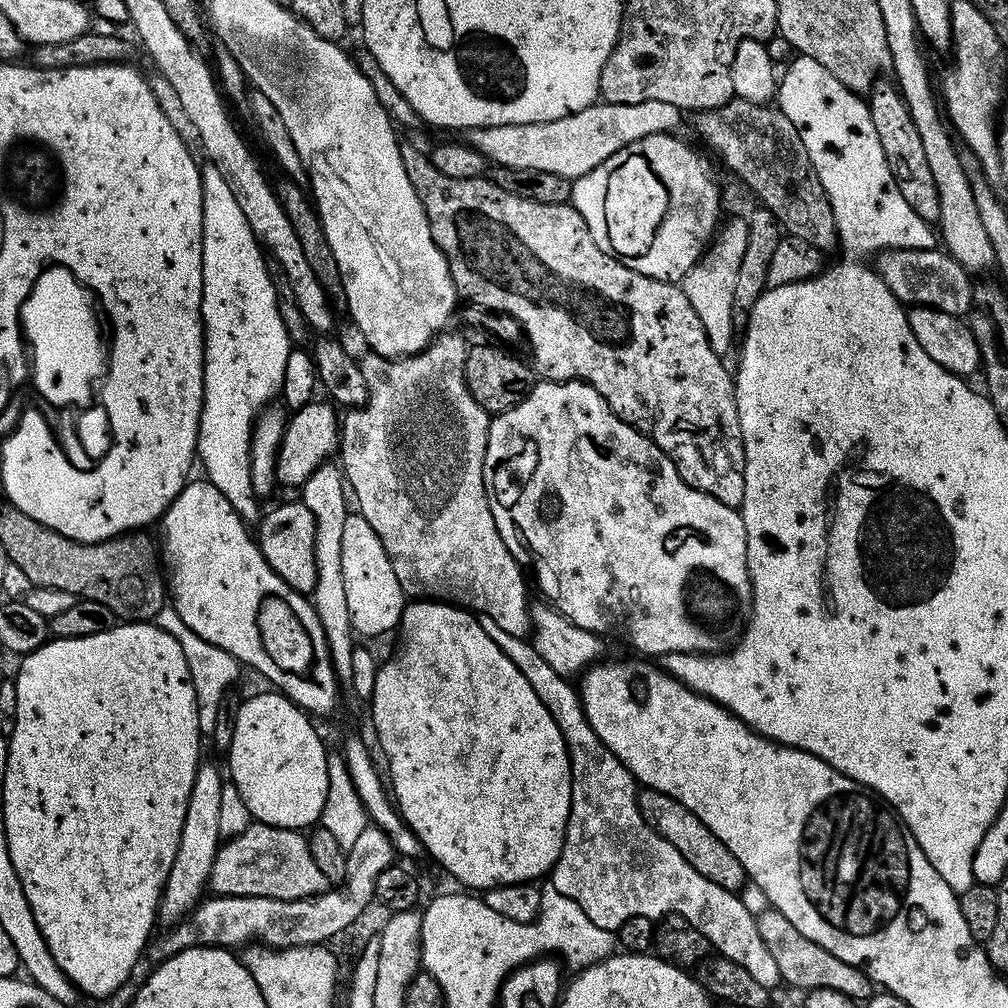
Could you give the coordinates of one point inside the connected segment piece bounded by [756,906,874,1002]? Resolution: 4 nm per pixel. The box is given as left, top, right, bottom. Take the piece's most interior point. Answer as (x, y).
(801, 963)

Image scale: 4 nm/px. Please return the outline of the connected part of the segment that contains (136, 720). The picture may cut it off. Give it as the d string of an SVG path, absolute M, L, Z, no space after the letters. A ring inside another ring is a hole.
M120 622L117 623L116 627L106 630L102 634L90 634L86 638L66 638L65 640L52 638L42 645L40 649L25 655L19 662L21 662L20 673L14 676L18 710L16 711L14 730L7 737L8 765L6 766L6 774L2 777L2 784L4 784L4 824L2 824L2 831L8 839L10 862L22 882L26 902L30 904L30 910L34 914L34 922L38 926L38 930L42 934L54 962L58 962L60 969L68 975L69 980L76 985L81 993L86 992L90 996L107 998L112 995L116 988L126 982L132 968L142 960L141 953L144 950L144 943L147 942L152 927L158 924L158 909L164 895L164 883L168 880L170 866L174 866L174 854L178 854L178 842L182 838L182 822L186 822L186 806L190 802L190 790L194 786L196 765L201 763L202 760L202 756L200 756L202 733L196 717L196 691L192 685L190 670L186 666L186 654L182 654L182 646L169 632L164 631L163 628L152 622Z

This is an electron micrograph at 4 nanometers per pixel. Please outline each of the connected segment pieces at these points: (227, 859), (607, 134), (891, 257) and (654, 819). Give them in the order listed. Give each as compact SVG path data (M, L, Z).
M253 822L242 834L225 839L216 851L210 888L218 896L265 896L294 900L319 896L330 888L326 874L318 870L307 839L295 828L275 828Z
M597 102L574 114L550 122L469 128L466 132L466 143L478 150L478 154L482 154L485 161L501 168L546 170L549 174L562 174L567 180L573 181L606 162L606 158L618 154L618 150L638 142L642 137L660 132L671 133L679 124L680 116L681 109L668 102Z
M936 246L886 248L875 257L875 260L876 273L882 278L882 282L886 282L890 294L894 294L894 298L898 298L901 304L942 310L946 314L954 314L961 318L967 317L968 311L973 311L973 277L948 251Z
M644 788L638 799L644 821L658 835L666 838L670 846L674 846L674 850L678 850L678 854L682 854L682 858L686 858L686 862L690 862L690 866L694 866L694 870L702 874L702 878L722 886L727 892L739 893L743 889L746 883L744 867L738 862L738 858L734 858L734 854L730 854L730 850L720 841L718 834L714 834L714 830L710 830L710 826L706 826L706 822L698 818L698 814L686 810L686 806L670 798L670 794L662 794L653 788Z

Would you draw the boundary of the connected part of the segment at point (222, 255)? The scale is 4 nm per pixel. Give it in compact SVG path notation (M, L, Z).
M205 163L200 170L202 178L202 306L204 319L204 409L200 411L200 433L196 439L198 464L204 467L203 475L234 506L245 522L259 521L261 501L251 484L251 444L253 425L265 406L277 399L286 374L287 356L290 351L288 332L278 314L273 283L267 274L267 259L259 240L246 222L230 185L218 166Z

